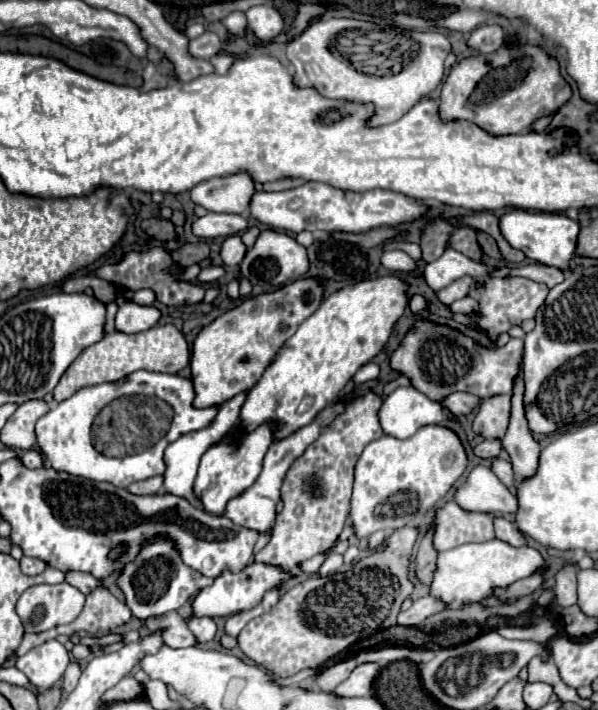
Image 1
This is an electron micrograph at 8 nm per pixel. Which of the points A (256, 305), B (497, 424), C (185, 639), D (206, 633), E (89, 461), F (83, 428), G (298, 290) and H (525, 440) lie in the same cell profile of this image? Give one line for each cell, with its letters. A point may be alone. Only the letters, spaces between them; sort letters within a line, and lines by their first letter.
A G
B
C
D
E F
H

